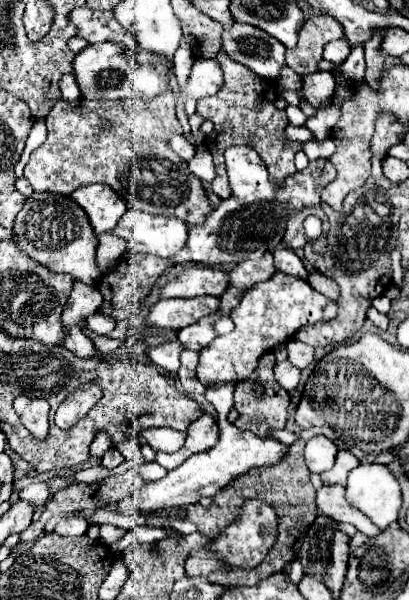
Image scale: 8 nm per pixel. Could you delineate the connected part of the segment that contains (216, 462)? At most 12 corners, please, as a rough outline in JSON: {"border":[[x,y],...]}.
{"border":[[235,383],[207,388],[220,441],[120,513],[146,515],[212,497],[246,469],[276,465],[288,445],[228,423]]}

